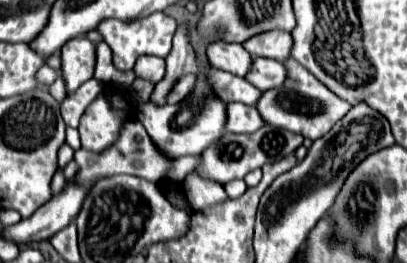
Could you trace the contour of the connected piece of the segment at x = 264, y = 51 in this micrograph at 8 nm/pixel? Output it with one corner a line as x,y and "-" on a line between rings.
268,30
258,36
252,36
242,44
252,56
264,56
274,60
284,60
292,48
292,36
286,30

